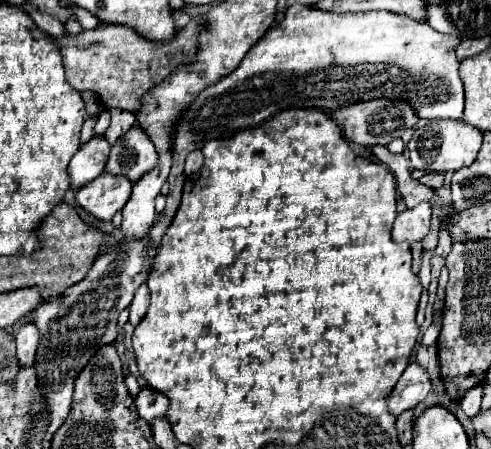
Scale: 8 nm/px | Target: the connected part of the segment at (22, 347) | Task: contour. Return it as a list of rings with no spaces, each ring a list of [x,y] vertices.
[[[26,323],[16,333],[16,345],[18,345],[18,361],[20,367],[34,365],[34,353],[38,345],[38,329],[32,323]]]

